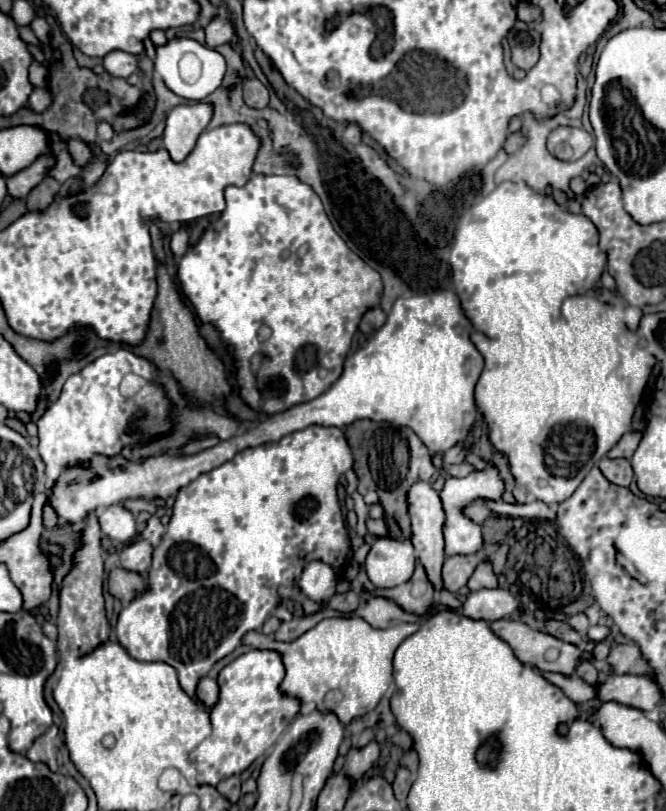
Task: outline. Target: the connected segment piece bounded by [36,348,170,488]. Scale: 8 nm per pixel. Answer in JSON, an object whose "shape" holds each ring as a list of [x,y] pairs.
{"shape":[[[120,348],[114,354],[104,354],[96,362],[88,364],[82,372],[70,376],[60,392],[60,398],[50,404],[46,414],[36,422],[40,446],[38,452],[46,464],[46,488],[54,484],[64,466],[72,462],[88,464],[92,454],[116,456],[122,446],[134,446],[150,440],[154,434],[166,434],[170,428],[170,402],[164,390],[154,382],[148,382],[134,398],[122,398],[118,392],[124,374],[134,372],[148,380],[154,378],[154,364],[146,358],[134,356],[130,350]]]}

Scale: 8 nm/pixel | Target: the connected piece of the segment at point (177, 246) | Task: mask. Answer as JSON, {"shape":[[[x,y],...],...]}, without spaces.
{"shape":[[[180,228],[180,230],[176,230],[176,232],[172,234],[170,248],[172,248],[172,252],[174,252],[176,258],[180,258],[180,256],[186,252],[186,248],[188,248],[188,232],[186,232],[184,228]]]}

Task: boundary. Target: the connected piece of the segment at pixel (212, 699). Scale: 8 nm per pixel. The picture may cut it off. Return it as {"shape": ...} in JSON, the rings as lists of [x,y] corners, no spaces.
{"shape":[[[208,676],[200,678],[198,688],[196,688],[196,698],[198,698],[206,708],[212,708],[212,706],[216,704],[216,700],[218,700],[218,684],[216,684],[216,680],[212,680],[212,678],[208,678]]]}

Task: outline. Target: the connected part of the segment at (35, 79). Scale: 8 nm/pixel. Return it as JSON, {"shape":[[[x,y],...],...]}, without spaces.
{"shape":[[[32,62],[32,66],[30,66],[30,82],[34,86],[46,86],[48,70],[40,62]]]}

